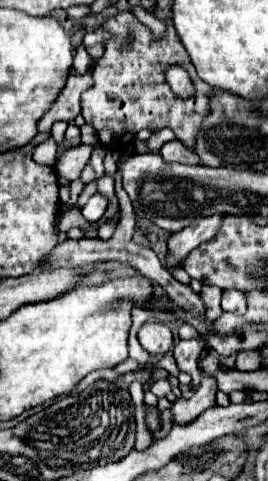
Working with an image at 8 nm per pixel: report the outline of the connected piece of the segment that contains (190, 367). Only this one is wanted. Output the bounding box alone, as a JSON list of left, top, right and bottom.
[173,340,203,376]

